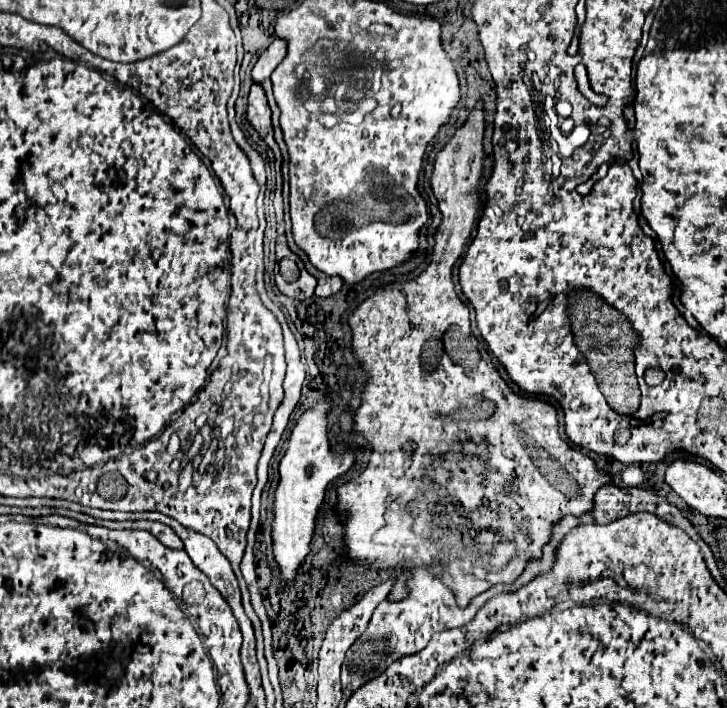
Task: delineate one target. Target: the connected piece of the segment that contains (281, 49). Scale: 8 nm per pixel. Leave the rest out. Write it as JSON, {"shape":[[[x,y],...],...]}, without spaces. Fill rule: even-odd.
{"shape":[[[275,37],[275,41],[267,47],[267,51],[259,57],[259,61],[257,61],[255,67],[253,67],[253,73],[251,73],[251,75],[253,75],[253,81],[263,83],[263,89],[265,89],[269,101],[273,99],[273,91],[271,91],[271,79],[269,79],[269,75],[271,75],[273,69],[283,61],[285,53],[287,53],[287,43],[285,43],[285,39]]]}

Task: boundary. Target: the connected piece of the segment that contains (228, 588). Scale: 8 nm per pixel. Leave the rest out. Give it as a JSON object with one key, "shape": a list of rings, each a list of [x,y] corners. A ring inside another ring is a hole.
{"shape":[[[139,513],[139,519],[151,519],[151,521],[169,525],[179,535],[179,539],[185,543],[185,551],[191,557],[191,561],[195,563],[195,567],[201,569],[209,577],[211,585],[217,587],[219,593],[227,599],[227,603],[233,609],[235,619],[239,623],[243,623],[243,619],[249,619],[243,611],[237,577],[229,565],[229,559],[217,549],[217,545],[209,537],[195,533],[195,531],[183,527],[181,523],[177,523],[175,519],[161,515],[161,513]]]}

